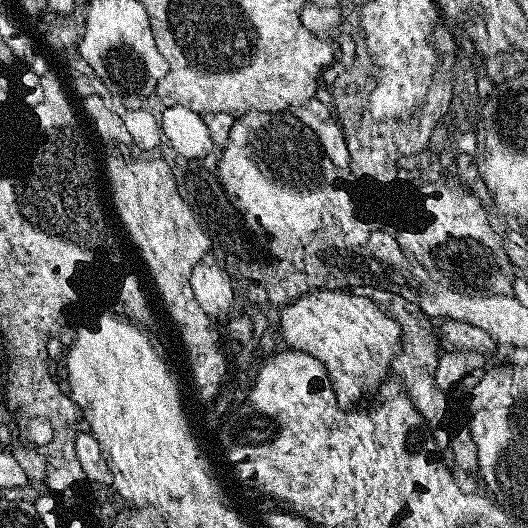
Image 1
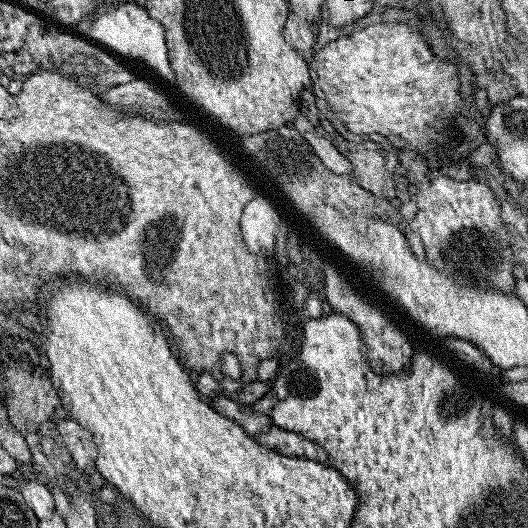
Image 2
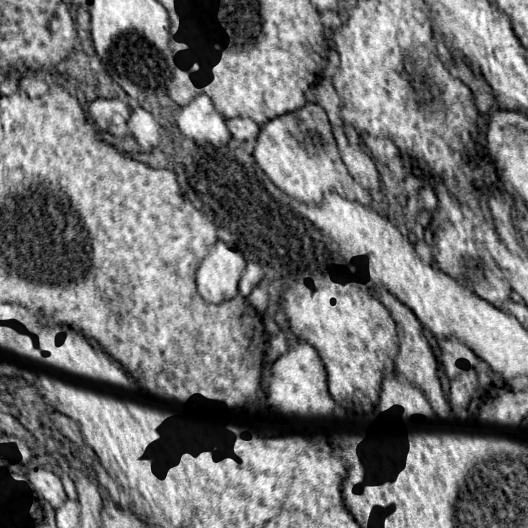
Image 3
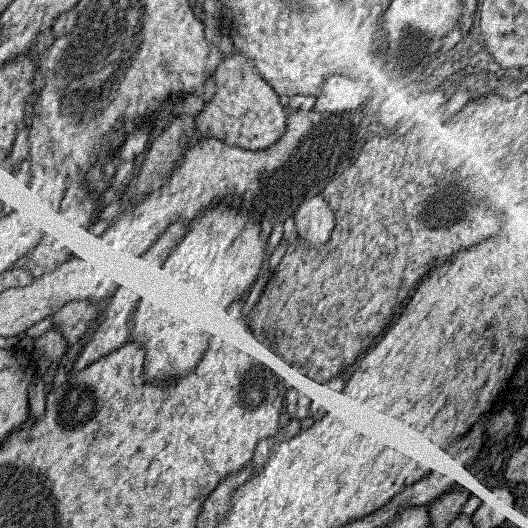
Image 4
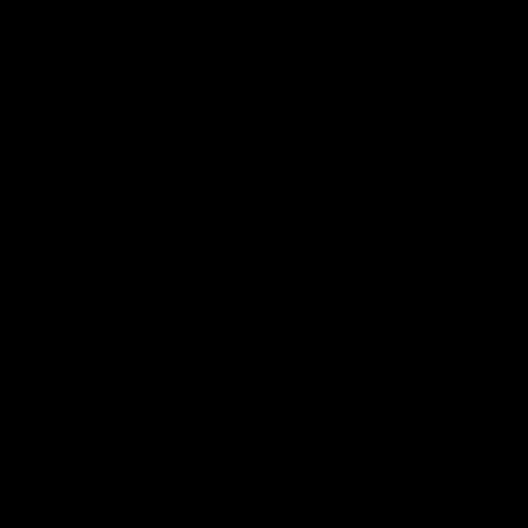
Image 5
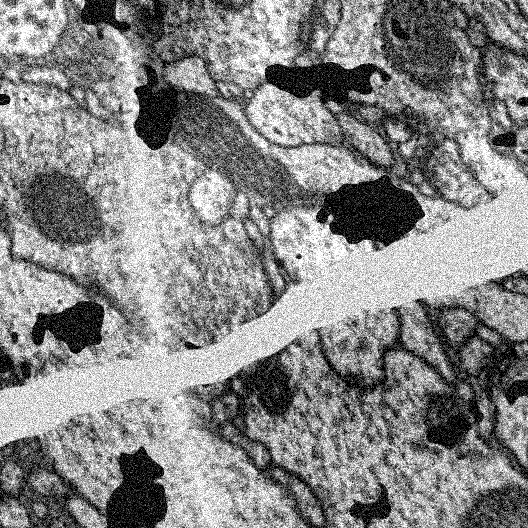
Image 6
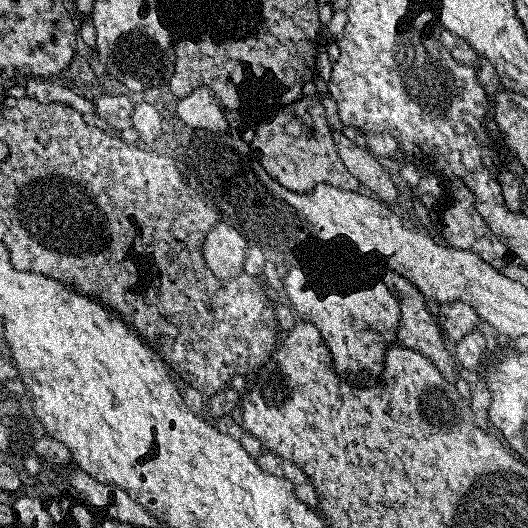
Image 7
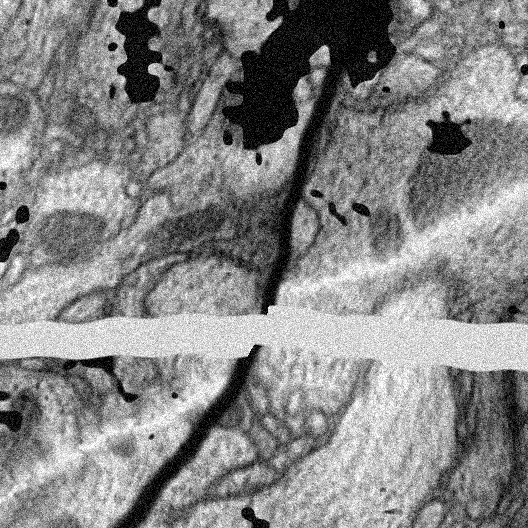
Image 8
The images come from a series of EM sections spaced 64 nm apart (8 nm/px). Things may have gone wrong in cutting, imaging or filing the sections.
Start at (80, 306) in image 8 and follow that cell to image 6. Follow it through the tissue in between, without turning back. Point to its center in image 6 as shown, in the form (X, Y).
(460, 326)

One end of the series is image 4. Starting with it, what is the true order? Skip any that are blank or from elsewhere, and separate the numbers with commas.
4, 6, 7, 3, 2, 8, 1

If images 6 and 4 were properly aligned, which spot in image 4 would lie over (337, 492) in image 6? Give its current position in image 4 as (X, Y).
(188, 486)

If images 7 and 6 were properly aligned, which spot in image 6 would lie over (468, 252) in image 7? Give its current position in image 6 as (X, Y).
(455, 200)

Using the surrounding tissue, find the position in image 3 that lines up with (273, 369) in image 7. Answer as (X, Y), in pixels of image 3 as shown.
(261, 398)

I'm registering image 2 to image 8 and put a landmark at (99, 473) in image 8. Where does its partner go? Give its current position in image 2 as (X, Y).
(468, 444)

